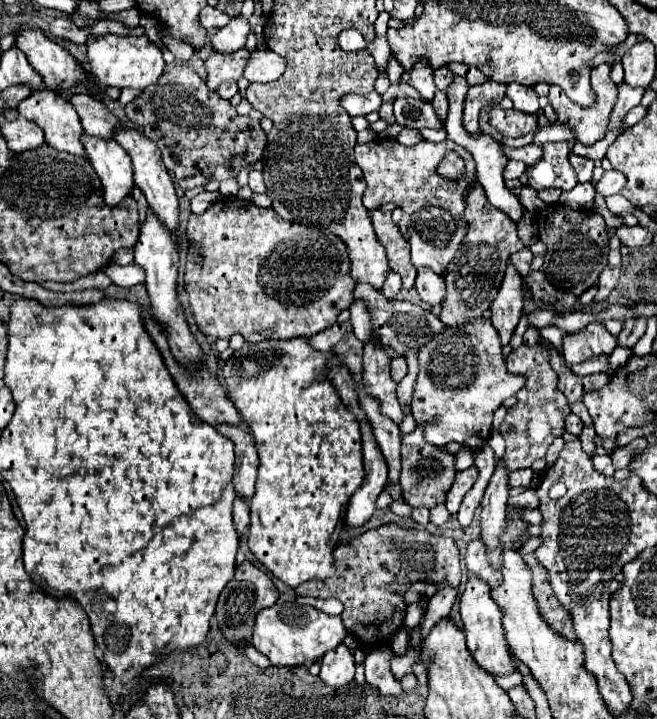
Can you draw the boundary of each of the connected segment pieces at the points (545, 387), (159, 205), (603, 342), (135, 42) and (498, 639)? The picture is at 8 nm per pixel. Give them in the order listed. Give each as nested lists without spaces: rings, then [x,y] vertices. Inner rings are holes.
[[[521,345],[513,349],[507,357],[507,369],[521,373],[527,377],[527,383],[517,393],[517,403],[507,409],[507,417],[501,423],[501,435],[507,443],[505,451],[505,467],[509,471],[531,467],[531,463],[539,457],[545,457],[547,447],[551,445],[553,437],[563,435],[565,431],[565,415],[571,407],[565,401],[565,395],[557,389],[557,373],[549,365],[549,355],[541,345]]]
[[[125,127],[121,133],[117,133],[117,143],[127,151],[127,155],[133,161],[135,183],[145,193],[149,209],[159,217],[159,221],[163,221],[165,227],[169,227],[169,231],[173,233],[175,243],[179,245],[179,199],[177,199],[177,193],[175,193],[173,179],[171,179],[169,171],[165,169],[165,165],[161,161],[157,145],[151,139],[147,139],[141,133],[137,133],[133,127]]]
[[[593,323],[577,333],[565,335],[561,351],[565,361],[571,365],[591,359],[593,355],[611,353],[615,347],[617,347],[617,337],[611,335],[601,323]]]
[[[103,35],[97,39],[87,41],[87,59],[91,65],[91,75],[103,85],[103,87],[133,87],[133,89],[145,89],[149,85],[155,85],[165,69],[163,53],[159,47],[155,47],[145,35],[143,37],[121,37],[121,35]]]
[[[469,575],[465,591],[461,595],[461,619],[467,635],[467,649],[473,655],[473,659],[493,677],[511,675],[517,671],[517,665],[509,651],[509,643],[505,641],[505,629],[501,623],[503,615],[503,609],[489,597],[489,585],[483,579]]]

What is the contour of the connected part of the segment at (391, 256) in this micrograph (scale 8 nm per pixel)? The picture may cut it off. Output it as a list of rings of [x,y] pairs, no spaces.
[[[377,209],[371,211],[371,221],[375,227],[375,233],[381,241],[381,245],[387,249],[387,259],[389,267],[401,275],[403,287],[411,289],[413,287],[413,277],[417,277],[417,269],[411,263],[411,253],[409,253],[409,243],[399,231],[399,225],[393,223],[391,211],[387,209]]]

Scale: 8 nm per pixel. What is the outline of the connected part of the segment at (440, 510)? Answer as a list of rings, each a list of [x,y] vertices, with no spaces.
[[[437,505],[437,507],[431,509],[431,525],[441,527],[441,525],[445,525],[449,519],[451,519],[451,515],[447,513],[447,507],[445,507],[445,505]]]

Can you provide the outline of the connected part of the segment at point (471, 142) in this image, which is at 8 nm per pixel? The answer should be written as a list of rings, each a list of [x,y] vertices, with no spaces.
[[[455,75],[455,77],[453,77],[453,85],[449,85],[449,89],[447,89],[447,99],[449,99],[449,113],[447,113],[447,121],[445,121],[447,139],[451,139],[451,141],[455,141],[457,145],[461,145],[461,147],[465,147],[465,149],[471,151],[471,155],[473,155],[473,159],[475,159],[475,163],[477,163],[477,181],[479,181],[481,187],[485,189],[489,203],[491,203],[493,207],[501,209],[503,213],[507,213],[507,215],[517,223],[517,221],[521,221],[525,209],[523,209],[519,197],[513,195],[513,191],[505,185],[503,169],[505,169],[505,165],[507,165],[509,159],[505,159],[505,153],[503,153],[501,143],[497,143],[497,141],[495,141],[491,135],[487,135],[487,133],[479,133],[477,137],[473,137],[471,133],[465,133],[465,129],[463,129],[465,125],[463,125],[463,115],[461,115],[461,113],[463,113],[464,101],[468,89],[469,83],[467,83],[467,79],[461,77],[461,75]]]

